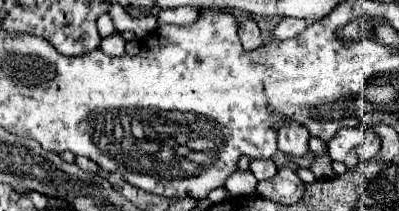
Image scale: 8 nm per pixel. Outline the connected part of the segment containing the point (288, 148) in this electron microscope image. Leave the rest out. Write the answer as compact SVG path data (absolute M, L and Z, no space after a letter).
M286 120L278 128L278 150L290 156L304 156L308 150L308 138L310 134L306 126L294 120Z

